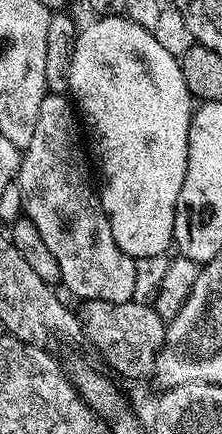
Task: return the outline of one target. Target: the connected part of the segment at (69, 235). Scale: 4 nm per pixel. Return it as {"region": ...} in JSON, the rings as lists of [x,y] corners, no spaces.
{"region":[[[47,93],[38,111],[38,121],[30,144],[23,147],[20,159],[20,191],[22,192],[22,214],[38,228],[46,248],[54,252],[58,260],[63,289],[68,289],[79,300],[106,300],[107,302],[131,302],[134,296],[134,268],[136,259],[130,257],[114,240],[110,220],[98,193],[97,183],[92,183],[94,170],[88,167],[88,154],[80,139],[82,122],[78,111],[67,93]]]}

